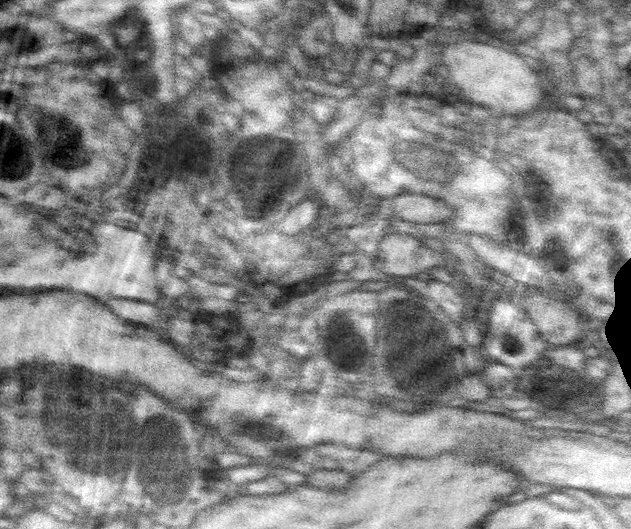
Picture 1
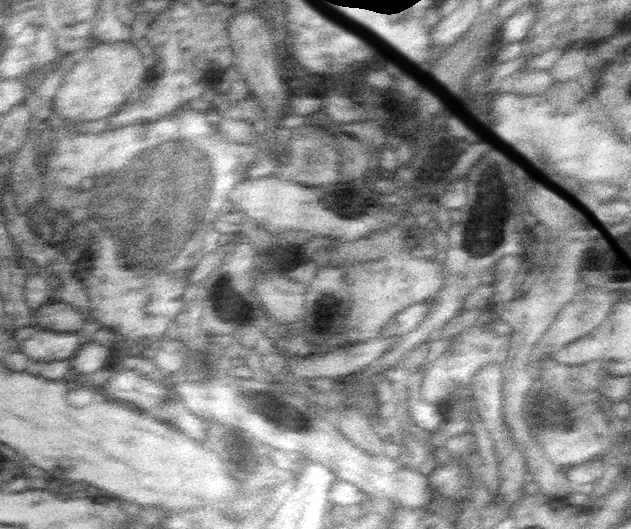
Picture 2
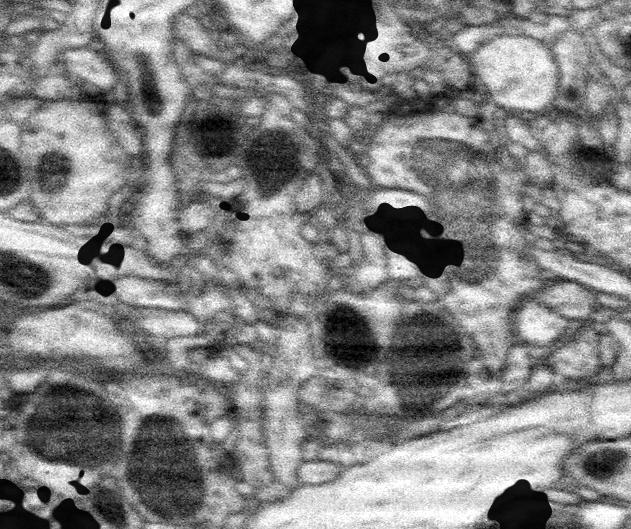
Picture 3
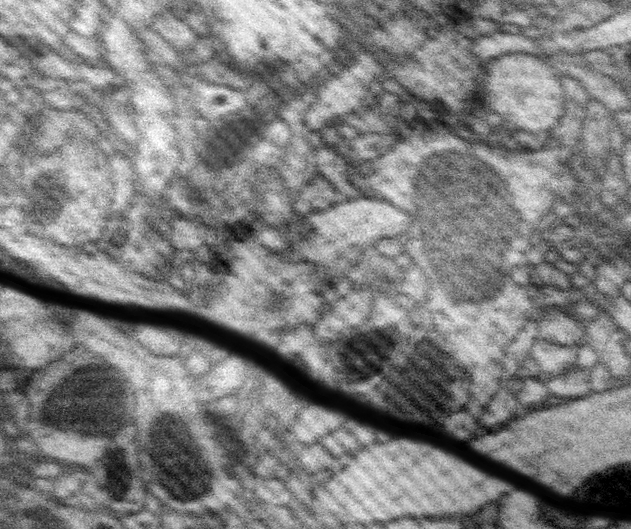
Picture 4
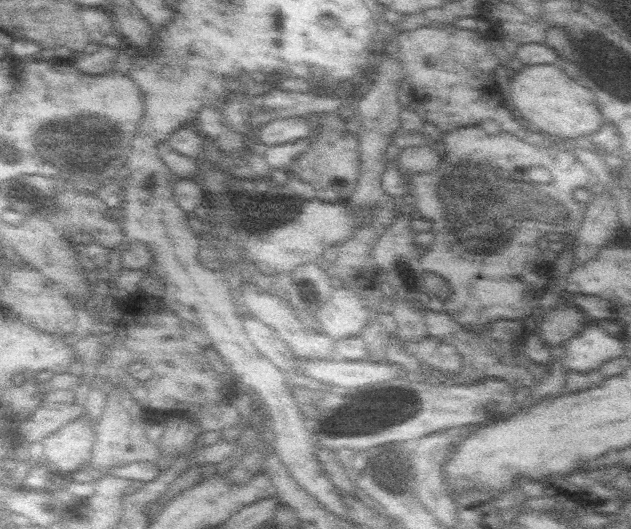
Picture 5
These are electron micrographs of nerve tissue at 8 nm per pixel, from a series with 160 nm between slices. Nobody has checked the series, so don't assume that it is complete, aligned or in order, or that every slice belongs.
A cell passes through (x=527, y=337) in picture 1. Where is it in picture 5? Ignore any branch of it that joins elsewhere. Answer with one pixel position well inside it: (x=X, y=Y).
(x=593, y=347)

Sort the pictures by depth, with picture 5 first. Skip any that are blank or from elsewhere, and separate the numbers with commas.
5, 2, 4, 3, 1

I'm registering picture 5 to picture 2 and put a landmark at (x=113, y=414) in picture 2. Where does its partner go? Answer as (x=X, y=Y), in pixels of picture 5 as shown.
(x=511, y=420)

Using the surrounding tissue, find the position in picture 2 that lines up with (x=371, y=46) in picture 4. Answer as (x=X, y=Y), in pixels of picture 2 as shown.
(x=267, y=18)

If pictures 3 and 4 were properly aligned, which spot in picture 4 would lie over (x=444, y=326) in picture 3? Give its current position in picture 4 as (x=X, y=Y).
(x=440, y=347)

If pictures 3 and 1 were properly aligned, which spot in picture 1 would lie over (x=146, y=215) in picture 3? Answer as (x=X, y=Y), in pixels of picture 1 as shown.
(x=149, y=215)

